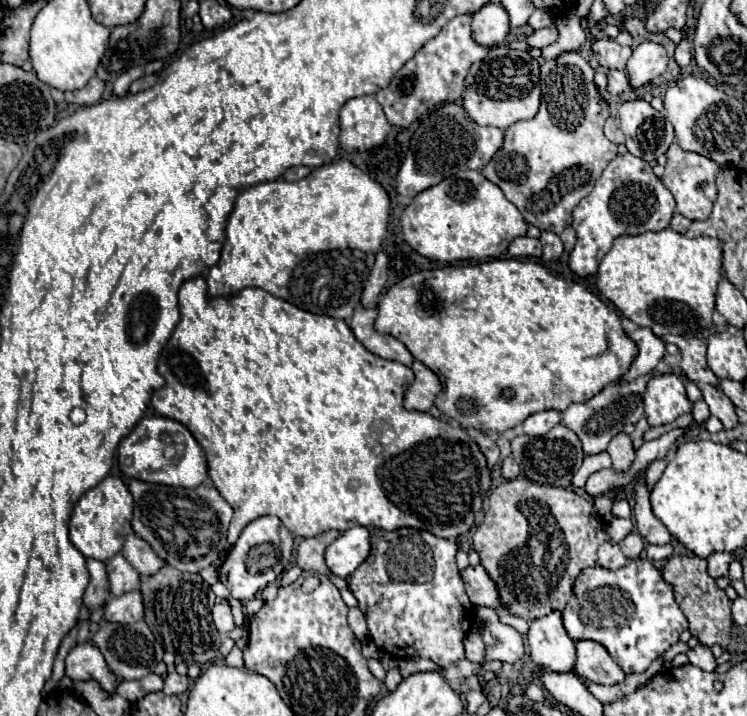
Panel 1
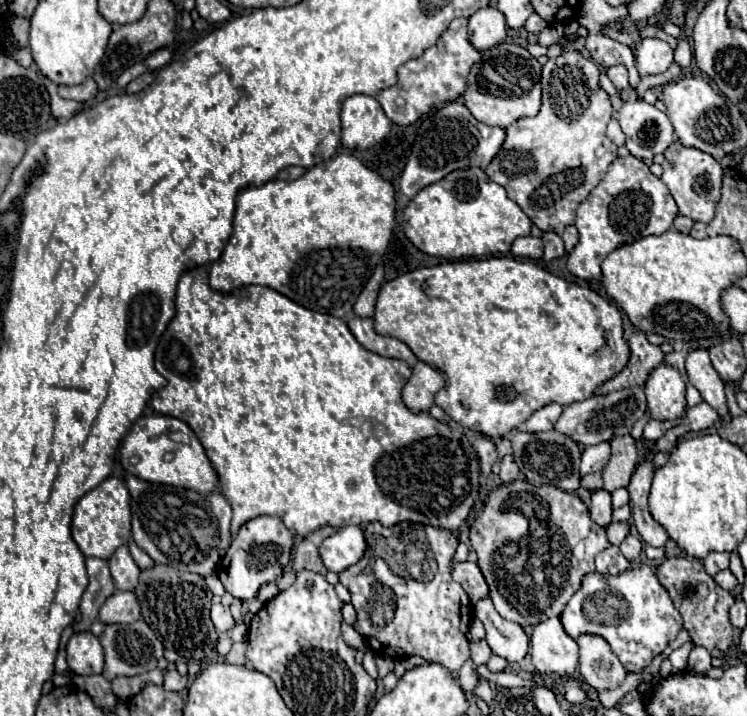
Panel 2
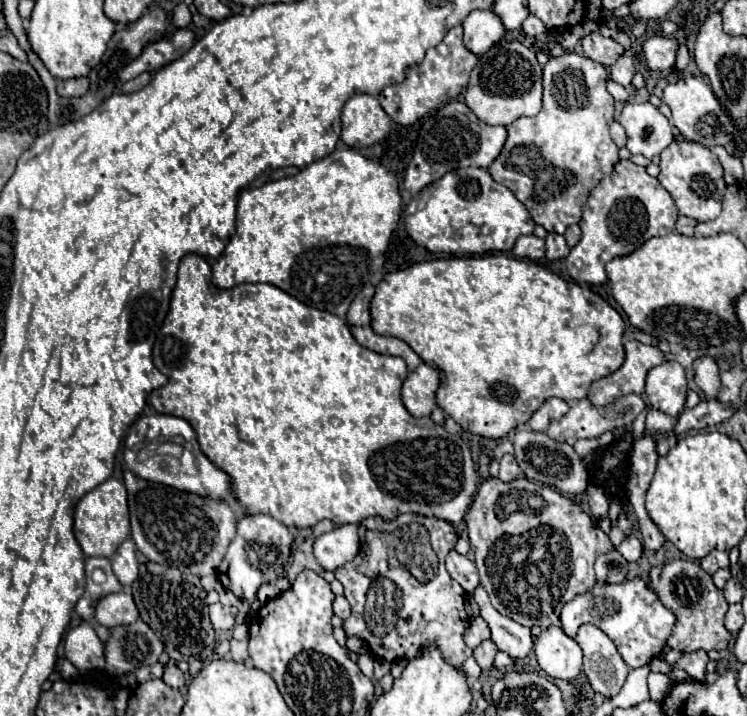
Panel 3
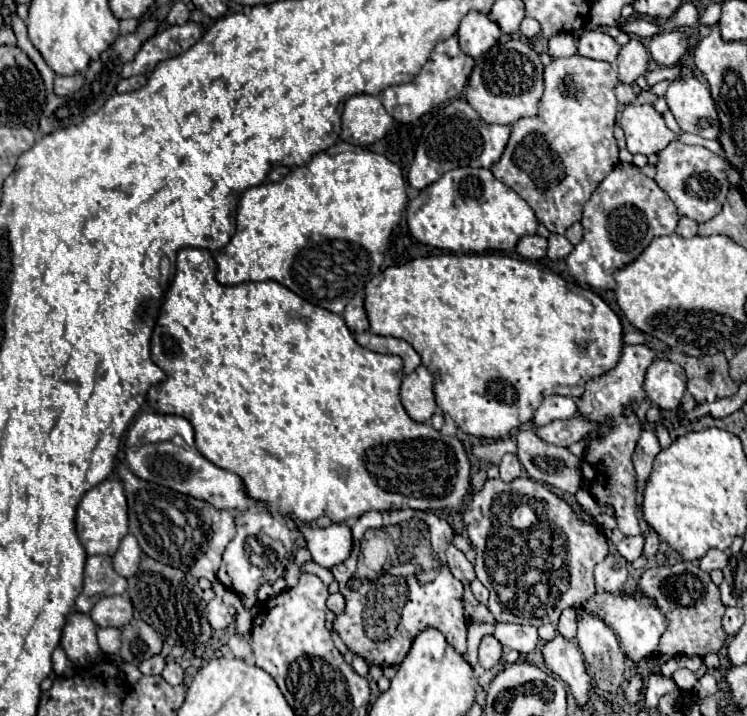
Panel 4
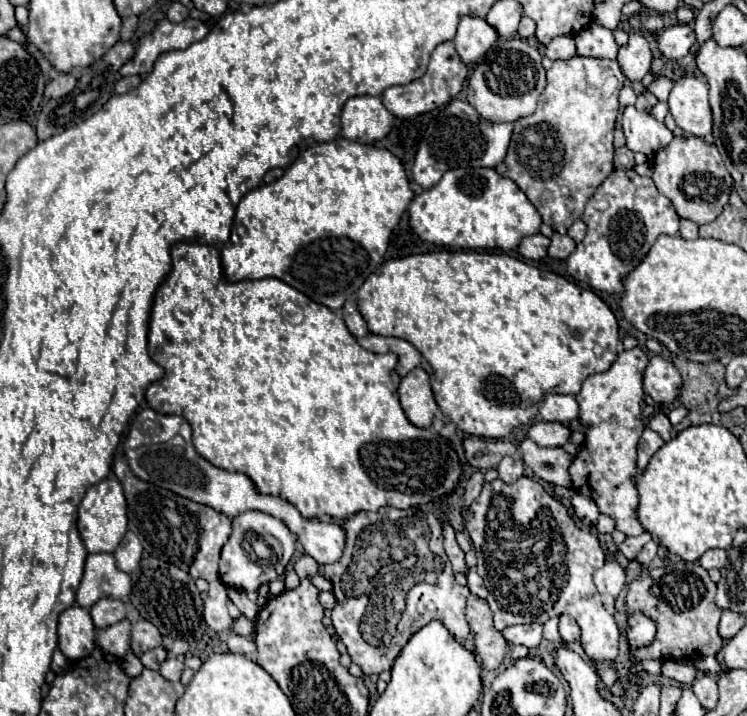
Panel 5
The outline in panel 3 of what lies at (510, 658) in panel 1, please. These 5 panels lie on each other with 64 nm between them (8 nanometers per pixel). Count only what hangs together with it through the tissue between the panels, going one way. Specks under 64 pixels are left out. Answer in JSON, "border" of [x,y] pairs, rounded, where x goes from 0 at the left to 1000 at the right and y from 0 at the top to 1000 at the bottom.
{"border":[[[637,821],[635,827],[635,838],[643,846],[643,860],[653,869],[656,874],[656,894],[664,899],[664,905],[669,911],[677,911],[680,916],[685,916],[688,922],[696,922],[701,916],[707,916],[707,911],[715,902],[715,888],[710,883],[710,877],[696,874],[693,869],[672,860],[669,855],[664,855],[656,844],[653,830],[648,827],[648,821]]]}

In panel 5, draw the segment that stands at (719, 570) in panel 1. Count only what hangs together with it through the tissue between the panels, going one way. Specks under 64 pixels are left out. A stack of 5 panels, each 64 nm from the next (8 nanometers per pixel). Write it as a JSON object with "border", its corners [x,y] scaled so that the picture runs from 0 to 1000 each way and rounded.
{"border":[[[948,768],[940,774],[937,779],[937,791],[942,796],[950,796],[950,793],[969,793],[972,791],[972,768]]]}

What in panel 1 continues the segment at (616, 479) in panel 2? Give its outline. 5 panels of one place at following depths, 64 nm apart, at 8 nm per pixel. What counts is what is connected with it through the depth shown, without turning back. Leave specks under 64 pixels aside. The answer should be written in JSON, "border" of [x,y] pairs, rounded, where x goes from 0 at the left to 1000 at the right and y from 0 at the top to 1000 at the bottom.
{"border":[[[835,603],[825,606],[825,609],[817,615],[817,620],[814,620],[811,631],[814,631],[814,634],[817,634],[817,640],[819,640],[819,654],[822,654],[822,656],[827,656],[827,659],[841,656],[841,651],[846,648],[849,637],[851,637],[851,631],[846,628],[843,609],[841,609],[841,606],[835,606]]]}

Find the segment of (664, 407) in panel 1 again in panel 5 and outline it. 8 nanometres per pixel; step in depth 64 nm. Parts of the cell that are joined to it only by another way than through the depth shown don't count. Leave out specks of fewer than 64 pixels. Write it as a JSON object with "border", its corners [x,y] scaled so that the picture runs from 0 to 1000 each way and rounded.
{"border":[[[873,497],[862,517],[862,547],[886,567],[902,564],[913,545],[913,525],[908,514],[884,497]]]}

